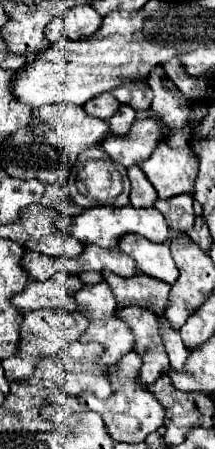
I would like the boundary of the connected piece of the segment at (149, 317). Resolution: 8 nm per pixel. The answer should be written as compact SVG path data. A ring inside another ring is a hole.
M139 306L117 308L115 316L119 320L123 320L129 326L129 330L133 332L133 338L135 338L133 350L143 360L143 364L139 368L139 378L137 378L139 384L145 384L145 386L153 384L153 380L157 380L157 376L163 374L163 368L169 366L165 346L161 344L157 316Z

